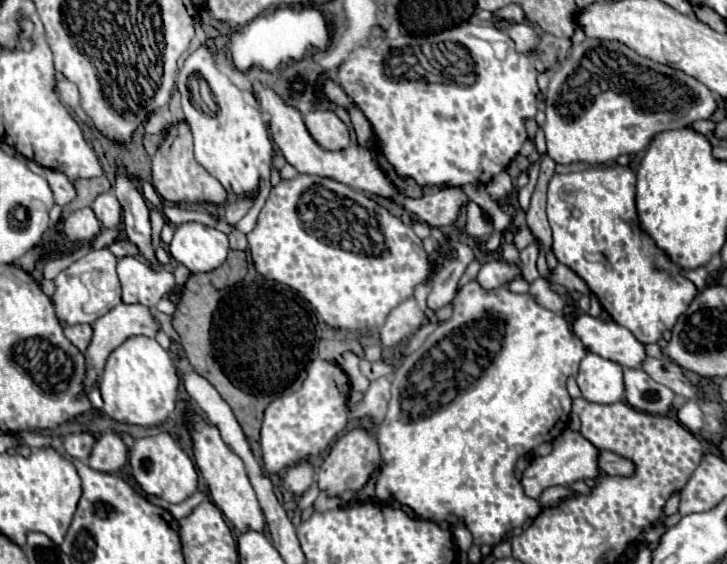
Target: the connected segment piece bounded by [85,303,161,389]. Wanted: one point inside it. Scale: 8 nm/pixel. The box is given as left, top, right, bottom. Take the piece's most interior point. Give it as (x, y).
(109, 331)

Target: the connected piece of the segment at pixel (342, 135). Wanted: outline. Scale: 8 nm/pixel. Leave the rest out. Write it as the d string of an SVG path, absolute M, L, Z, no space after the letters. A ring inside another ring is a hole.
M317 109L317 111L303 115L303 119L305 119L309 133L323 149L337 151L337 149L349 147L349 143L351 143L349 127L335 115L335 111Z

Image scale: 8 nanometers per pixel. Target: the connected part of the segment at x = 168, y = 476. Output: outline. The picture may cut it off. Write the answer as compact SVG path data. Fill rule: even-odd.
M167 431L135 439L133 447L129 449L129 463L135 481L147 495L157 495L169 503L181 503L197 491L197 471L193 467L193 461L181 449L177 439Z

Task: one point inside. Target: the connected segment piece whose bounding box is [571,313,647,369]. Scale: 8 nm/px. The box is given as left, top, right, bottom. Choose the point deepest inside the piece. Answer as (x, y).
(607, 339)

